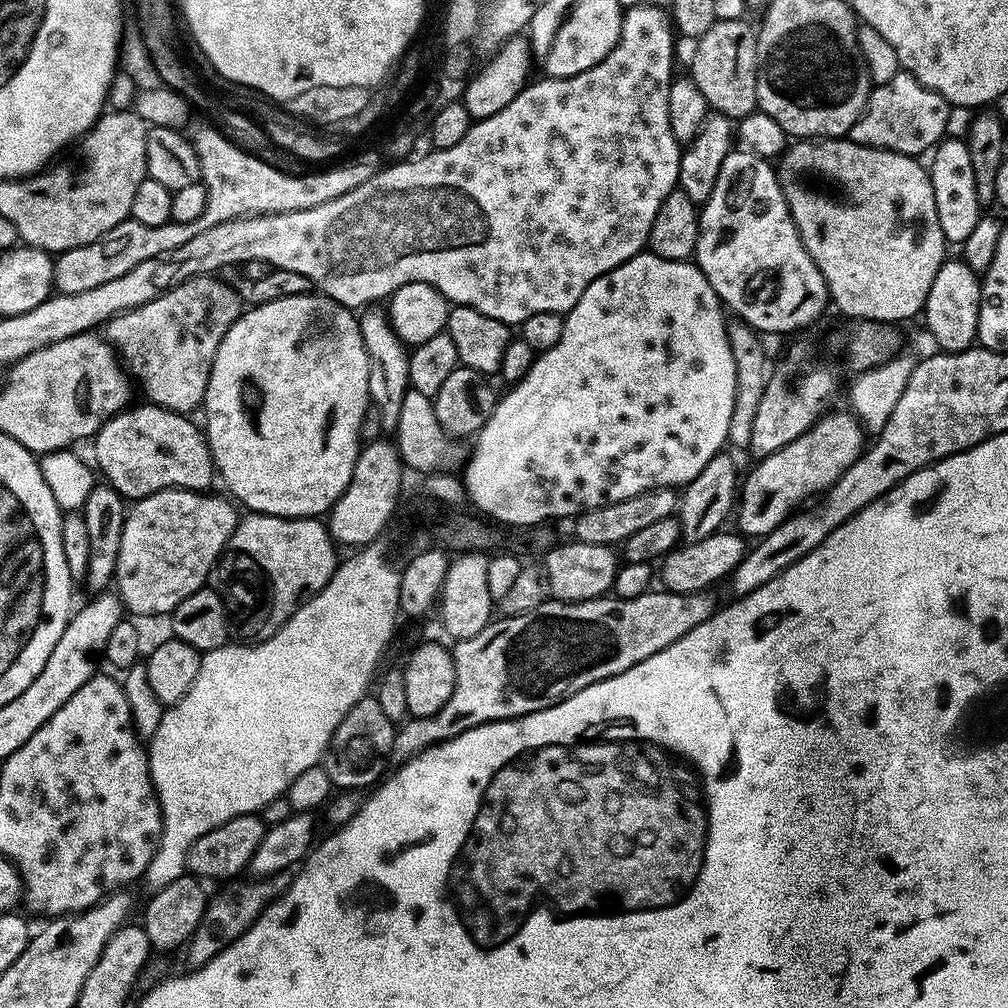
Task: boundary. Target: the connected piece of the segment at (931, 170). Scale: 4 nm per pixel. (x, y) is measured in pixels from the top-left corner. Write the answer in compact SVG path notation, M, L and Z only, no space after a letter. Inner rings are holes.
M945 138L936 145L931 156L932 164L930 163L928 168L928 177L934 186L934 206L938 206L938 226L942 226L942 234L949 245L963 246L966 238L970 238L974 226L978 226L982 215L978 190L974 186L974 165L970 162L967 139Z

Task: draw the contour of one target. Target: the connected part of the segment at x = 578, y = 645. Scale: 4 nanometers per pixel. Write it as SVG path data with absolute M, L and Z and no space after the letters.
M647 590L629 600L619 599L612 594L571 602L552 598L540 603L531 612L508 614L503 617L505 620L493 619L469 640L455 641L451 653L456 681L446 706L434 716L412 718L409 724L401 723L392 747L393 753L405 752L403 755L411 758L425 748L462 734L468 728L476 728L493 720L515 720L517 716L554 706L562 702L565 696L572 696L594 682L622 674L630 670L630 666L678 642L678 638L708 619L718 608L715 598L707 596L709 593L704 590L691 594L659 591Z

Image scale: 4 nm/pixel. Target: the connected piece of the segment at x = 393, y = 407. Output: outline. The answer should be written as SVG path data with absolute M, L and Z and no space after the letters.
M372 306L359 313L362 342L366 346L368 355L368 398L371 407L380 414L381 429L395 429L400 422L400 415L404 412L406 397L410 392L408 382L409 349L398 338L398 334L388 321L387 311Z

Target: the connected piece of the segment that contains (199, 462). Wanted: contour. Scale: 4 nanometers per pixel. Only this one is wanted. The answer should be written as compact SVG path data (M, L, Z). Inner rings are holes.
M144 402L141 408L136 407L111 416L94 437L95 467L104 471L105 481L132 502L164 488L187 488L189 492L211 489L214 465L201 425L159 404Z

